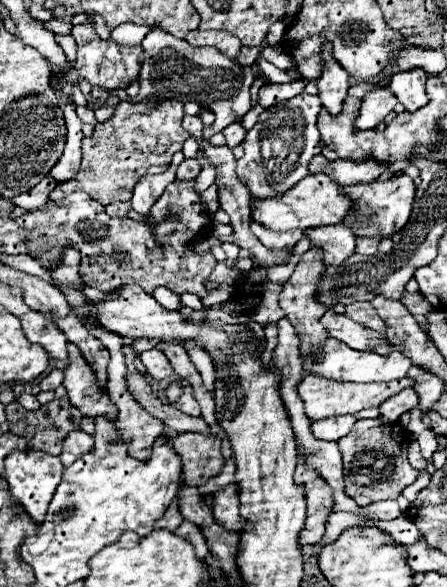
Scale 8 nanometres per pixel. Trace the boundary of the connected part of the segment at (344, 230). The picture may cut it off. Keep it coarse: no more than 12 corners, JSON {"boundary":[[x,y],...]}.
{"boundary":[[345,225],[305,229],[327,265],[355,253],[355,235]]}

